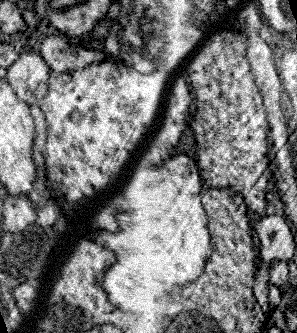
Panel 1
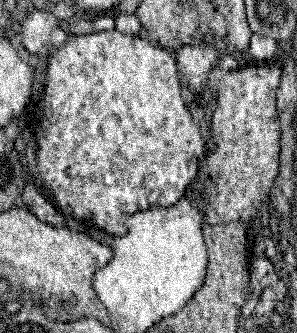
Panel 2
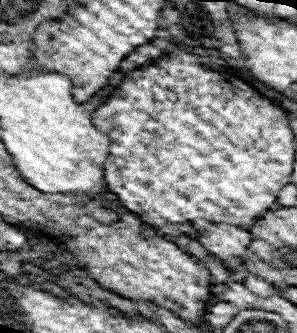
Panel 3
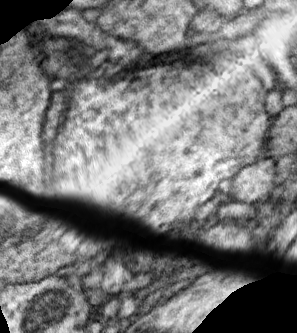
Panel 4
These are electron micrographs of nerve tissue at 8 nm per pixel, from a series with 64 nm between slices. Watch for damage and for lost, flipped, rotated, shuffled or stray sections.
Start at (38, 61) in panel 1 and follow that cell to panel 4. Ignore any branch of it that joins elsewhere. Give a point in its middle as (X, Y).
(207, 23)

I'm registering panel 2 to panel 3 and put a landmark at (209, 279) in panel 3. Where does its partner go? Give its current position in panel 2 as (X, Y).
(234, 71)

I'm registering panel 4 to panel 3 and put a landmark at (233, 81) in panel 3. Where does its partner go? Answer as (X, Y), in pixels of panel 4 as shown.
(139, 74)

